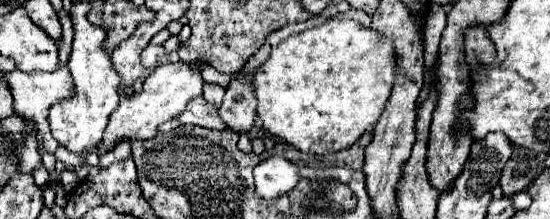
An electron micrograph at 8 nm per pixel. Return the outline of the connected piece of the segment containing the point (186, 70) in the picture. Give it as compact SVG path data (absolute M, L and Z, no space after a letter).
M179 61L179 63L165 63L165 65L155 67L151 75L145 79L143 89L139 93L131 95L129 99L121 97L121 105L111 115L105 135L103 135L103 143L99 143L97 151L109 153L115 149L119 141L125 141L125 139L153 139L161 123L179 115L191 99L201 95L203 91L203 79L201 79L201 69L199 69L201 65L203 65L201 61L199 63Z

